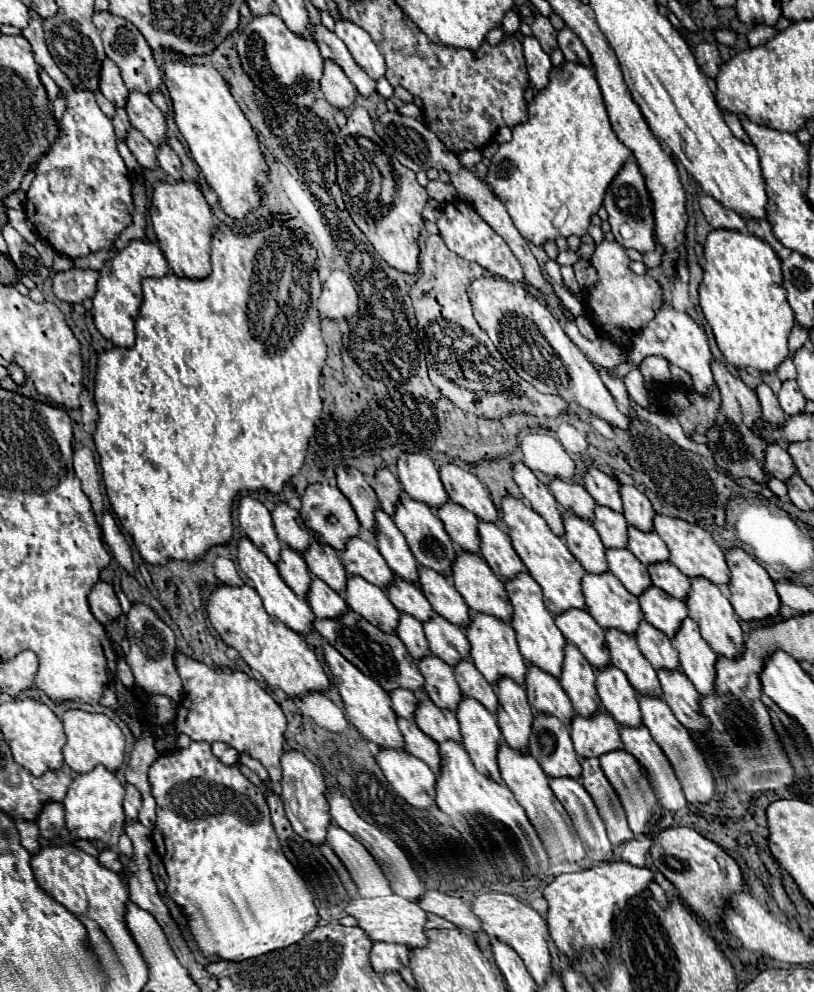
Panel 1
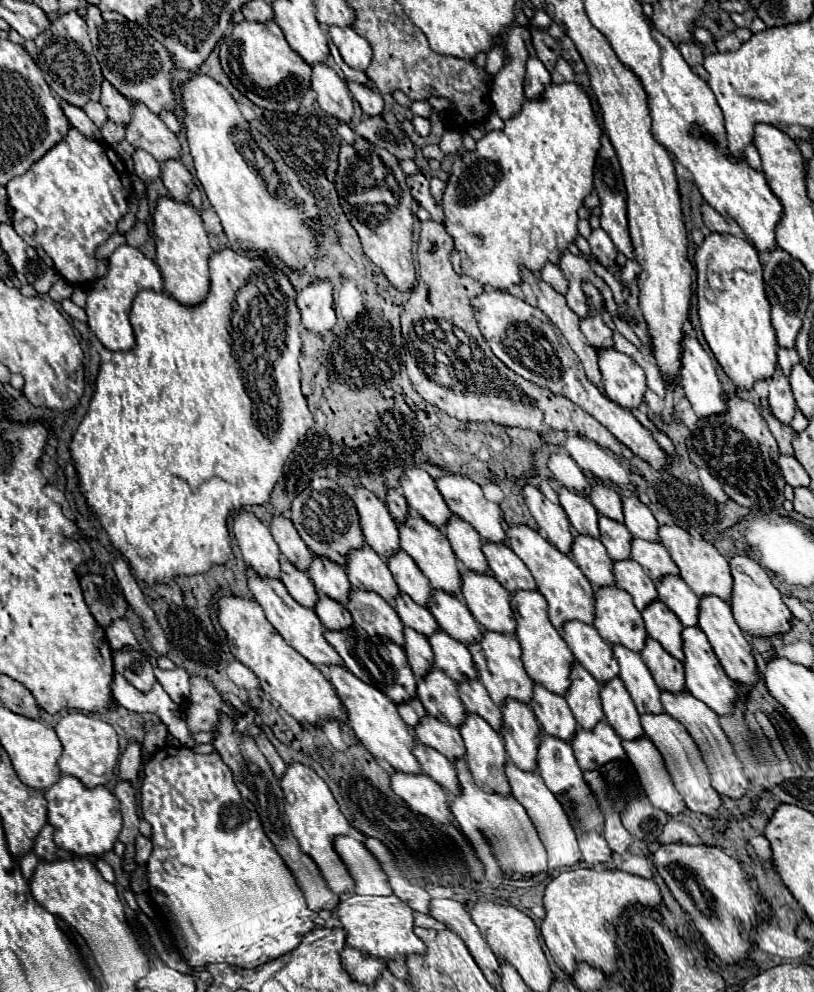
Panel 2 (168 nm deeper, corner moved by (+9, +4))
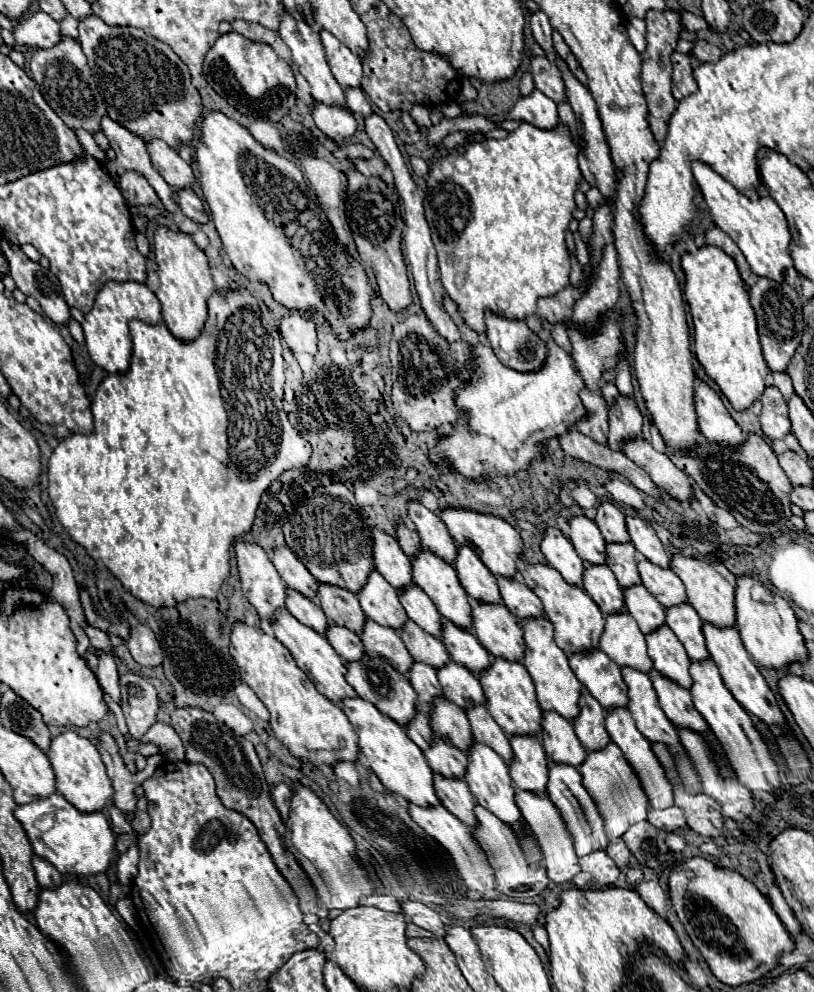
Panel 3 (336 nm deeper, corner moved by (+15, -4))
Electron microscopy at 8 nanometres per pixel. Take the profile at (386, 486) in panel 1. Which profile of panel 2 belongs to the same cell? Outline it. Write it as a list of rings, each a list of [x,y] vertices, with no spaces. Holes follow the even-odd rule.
[[[394,488],[386,490],[386,506],[388,506],[388,510],[396,522],[406,520],[408,504],[406,504],[406,498],[398,490],[394,490]]]

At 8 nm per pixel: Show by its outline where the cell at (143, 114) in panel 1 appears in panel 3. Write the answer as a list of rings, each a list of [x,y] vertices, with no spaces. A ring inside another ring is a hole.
[[[152,140],[148,144],[150,158],[158,172],[164,176],[164,180],[174,188],[192,188],[196,178],[188,162],[184,162],[176,150],[172,150],[162,140]]]

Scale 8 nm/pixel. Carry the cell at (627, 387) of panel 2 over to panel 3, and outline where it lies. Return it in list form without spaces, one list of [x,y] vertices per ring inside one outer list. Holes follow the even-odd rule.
[[[618,396],[616,404],[608,410],[608,418],[610,418],[608,446],[616,452],[622,452],[624,440],[634,440],[640,436],[642,414],[632,398]]]

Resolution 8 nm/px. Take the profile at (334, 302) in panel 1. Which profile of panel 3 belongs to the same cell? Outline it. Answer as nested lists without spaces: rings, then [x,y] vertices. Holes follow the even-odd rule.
[[[290,312],[290,316],[282,318],[280,326],[280,336],[284,344],[294,352],[294,354],[316,354],[316,326],[308,318],[304,318],[300,312]]]

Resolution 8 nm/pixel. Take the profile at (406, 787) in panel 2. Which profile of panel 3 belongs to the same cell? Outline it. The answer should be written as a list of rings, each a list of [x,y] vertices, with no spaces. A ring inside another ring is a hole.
[[[408,804],[410,816],[412,820],[422,826],[436,842],[440,842],[452,856],[456,870],[460,872],[460,878],[464,880],[464,884],[468,886],[468,890],[476,890],[476,892],[488,892],[496,888],[496,878],[492,872],[492,866],[488,864],[488,858],[484,856],[484,850],[480,848],[480,844],[476,842],[476,838],[472,836],[472,828],[468,828],[466,824],[462,824],[454,814],[450,814],[444,806],[436,806],[436,808],[420,808],[416,804]]]

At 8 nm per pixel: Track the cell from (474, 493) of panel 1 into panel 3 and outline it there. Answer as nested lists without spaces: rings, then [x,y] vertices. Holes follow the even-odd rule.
[[[446,508],[440,518],[446,524],[450,536],[458,544],[468,544],[480,556],[480,560],[490,568],[492,574],[508,576],[508,578],[516,576],[518,562],[522,560],[522,554],[524,554],[524,544],[516,528],[512,528],[502,518],[496,518],[490,514],[478,514],[472,510],[460,510],[460,508]]]

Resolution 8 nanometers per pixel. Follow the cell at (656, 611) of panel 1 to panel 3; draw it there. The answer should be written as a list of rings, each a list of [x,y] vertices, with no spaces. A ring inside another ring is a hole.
[[[660,626],[654,634],[646,636],[648,642],[648,656],[654,662],[654,670],[680,684],[682,688],[692,686],[692,676],[688,676],[688,664],[690,658],[684,652],[684,646],[680,640],[676,640],[676,634],[668,626]]]

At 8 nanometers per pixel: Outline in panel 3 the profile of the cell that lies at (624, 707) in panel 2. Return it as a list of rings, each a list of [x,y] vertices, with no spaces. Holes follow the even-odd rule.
[[[616,708],[616,710],[610,710],[606,712],[606,730],[612,738],[614,744],[618,744],[618,748],[624,752],[626,760],[632,764],[636,776],[640,778],[642,782],[642,788],[650,800],[650,806],[656,808],[656,810],[662,810],[662,808],[670,808],[674,806],[674,792],[672,792],[672,784],[670,780],[666,778],[666,772],[662,768],[662,764],[656,760],[656,756],[652,756],[652,742],[648,742],[636,728],[628,708]]]

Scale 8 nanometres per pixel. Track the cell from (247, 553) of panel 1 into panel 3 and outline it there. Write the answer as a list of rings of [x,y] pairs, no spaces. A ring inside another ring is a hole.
[[[280,608],[276,612],[274,622],[270,624],[274,630],[274,636],[290,650],[290,654],[294,656],[296,664],[316,682],[316,690],[326,696],[332,702],[342,702],[344,698],[356,698],[356,690],[346,682],[346,666],[344,660],[340,660],[340,656],[336,656],[334,648],[328,644],[326,636],[314,632],[312,628],[300,624],[286,608]]]

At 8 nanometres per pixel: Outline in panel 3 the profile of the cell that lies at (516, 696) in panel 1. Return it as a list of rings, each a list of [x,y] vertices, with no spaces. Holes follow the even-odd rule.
[[[534,736],[510,738],[514,750],[514,762],[510,764],[510,776],[520,790],[546,792],[548,784],[548,760],[542,742]]]

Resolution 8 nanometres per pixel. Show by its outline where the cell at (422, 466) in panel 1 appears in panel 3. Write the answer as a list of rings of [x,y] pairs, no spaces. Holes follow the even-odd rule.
[[[410,502],[408,516],[414,520],[414,524],[418,528],[422,546],[426,550],[430,550],[432,554],[436,554],[438,558],[442,558],[444,562],[452,564],[458,548],[456,548],[452,536],[448,534],[444,522],[440,520],[440,516],[430,512],[428,508],[424,508],[420,502]]]

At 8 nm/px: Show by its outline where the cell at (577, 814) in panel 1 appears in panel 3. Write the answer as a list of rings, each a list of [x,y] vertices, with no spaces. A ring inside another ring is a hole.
[[[592,852],[588,856],[582,856],[580,866],[584,872],[590,872],[594,882],[602,888],[612,886],[620,876],[618,866],[612,862],[612,858],[606,852]]]

